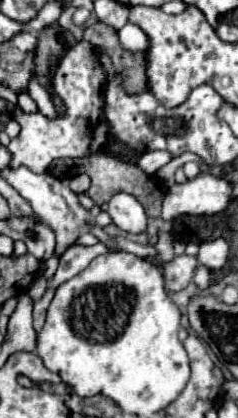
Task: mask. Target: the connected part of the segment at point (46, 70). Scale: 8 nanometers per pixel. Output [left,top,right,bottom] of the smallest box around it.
[34,24,76,112]

